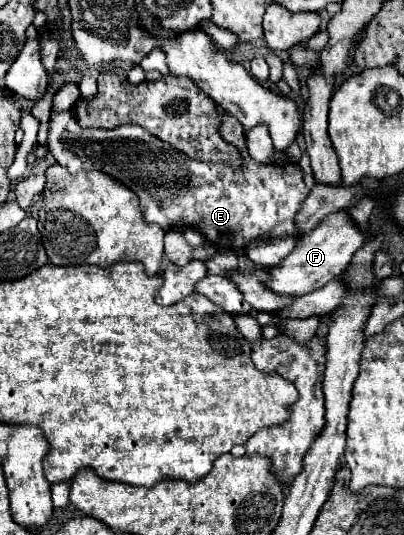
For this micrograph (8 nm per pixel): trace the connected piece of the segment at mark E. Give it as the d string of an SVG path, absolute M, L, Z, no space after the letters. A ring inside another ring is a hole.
M71 111L53 113L49 119L49 135L47 135L47 149L55 157L55 161L63 167L67 167L71 173L77 173L79 169L97 169L103 171L121 183L125 183L139 199L141 199L141 211L145 215L147 223L157 223L163 229L169 229L169 225L177 223L181 227L195 227L201 231L201 235L211 241L217 247L227 249L245 249L251 241L261 237L281 237L281 235L297 235L297 229L293 225L293 217L305 197L309 195L309 189L303 183L303 173L299 165L287 163L287 165L257 165L245 147L245 135L241 125L225 113L221 117L221 135L227 143L237 145L243 163L239 167L225 165L225 163L201 163L193 161L189 157L183 157L183 153L177 153L171 145L165 145L161 139L151 135L139 125L121 125L115 129L89 129L81 127Z

